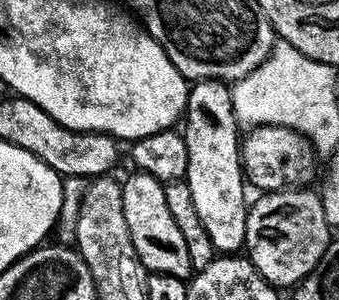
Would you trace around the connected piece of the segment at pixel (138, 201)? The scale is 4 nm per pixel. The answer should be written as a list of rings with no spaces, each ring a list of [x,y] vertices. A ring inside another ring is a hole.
[[[134,172],[130,179],[122,182],[122,199],[124,200],[124,220],[128,220],[128,236],[132,236],[134,255],[140,259],[150,274],[167,274],[186,280],[192,271],[188,260],[188,244],[184,244],[184,235],[176,220],[172,220],[172,212],[168,212],[168,200],[164,200],[166,187],[163,182],[156,180],[156,176]]]

